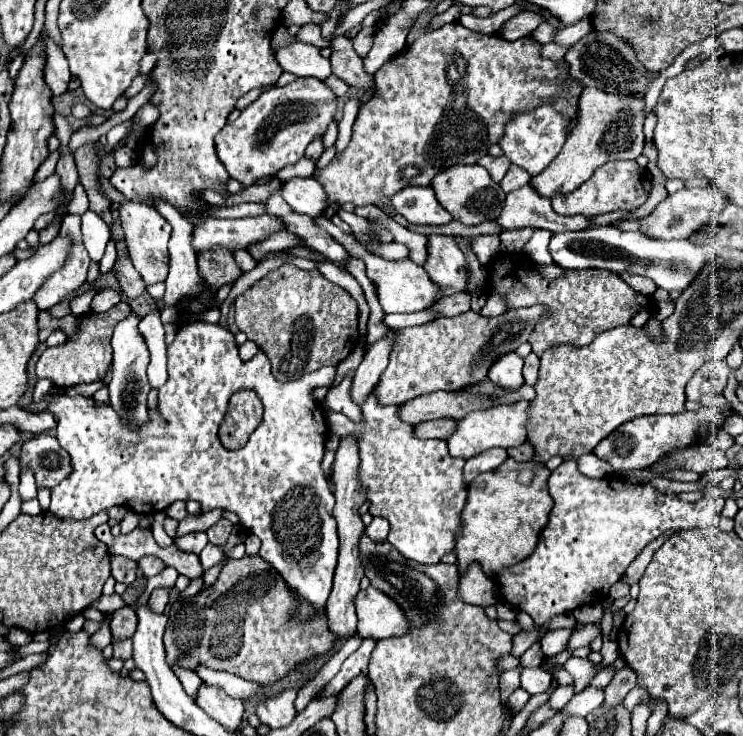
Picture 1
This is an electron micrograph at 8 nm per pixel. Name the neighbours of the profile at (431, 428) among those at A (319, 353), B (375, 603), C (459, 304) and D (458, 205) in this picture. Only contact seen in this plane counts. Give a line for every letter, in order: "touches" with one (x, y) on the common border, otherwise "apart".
A: apart
B: apart
C: apart
D: apart

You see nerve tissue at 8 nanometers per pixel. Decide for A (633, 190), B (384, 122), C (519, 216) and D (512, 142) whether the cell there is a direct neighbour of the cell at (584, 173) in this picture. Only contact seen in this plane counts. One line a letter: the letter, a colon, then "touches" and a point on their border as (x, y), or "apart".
A: touches (592, 173)
B: touches (577, 102)
C: touches (538, 193)
D: touches (553, 158)

